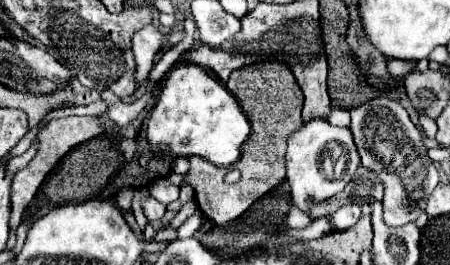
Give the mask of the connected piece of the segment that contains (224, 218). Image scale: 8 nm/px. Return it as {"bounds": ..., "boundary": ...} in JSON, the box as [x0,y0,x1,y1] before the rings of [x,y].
{"bounds":[184,63,302,225],"boundary":[[[258,63],[232,71],[226,87],[240,101],[242,111],[250,119],[252,133],[242,145],[240,159],[232,165],[242,173],[240,181],[234,185],[224,183],[226,169],[208,163],[208,159],[190,157],[190,175],[184,179],[196,191],[196,201],[204,217],[212,219],[216,225],[224,225],[240,217],[256,199],[268,193],[286,177],[286,137],[302,125],[302,91],[288,67],[282,63]]]}

